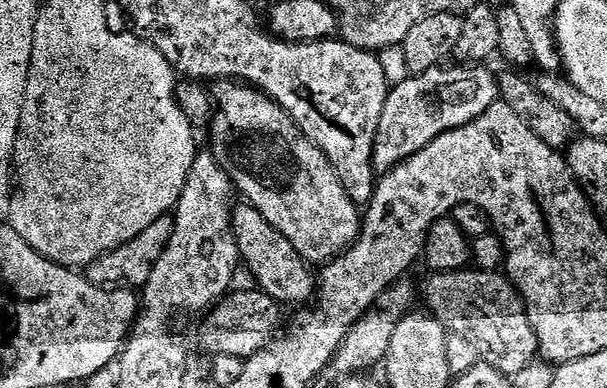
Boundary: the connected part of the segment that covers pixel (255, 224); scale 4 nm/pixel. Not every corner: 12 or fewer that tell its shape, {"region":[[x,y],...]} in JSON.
{"region":[[256,209],[233,213],[242,264],[272,302],[315,291],[308,262]]}

